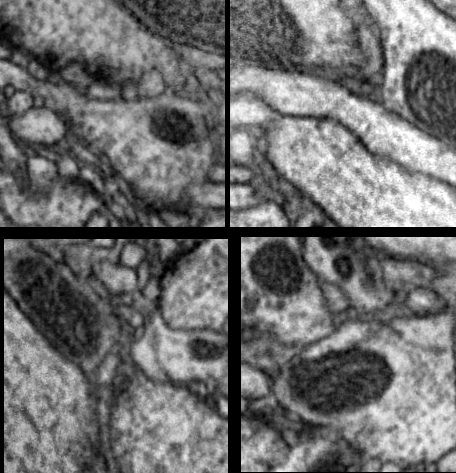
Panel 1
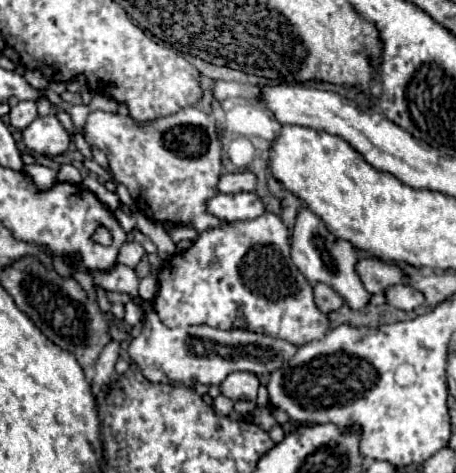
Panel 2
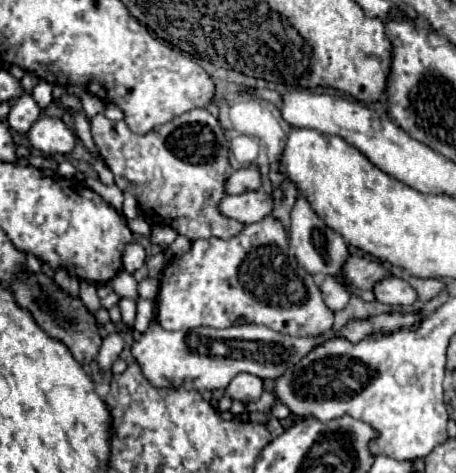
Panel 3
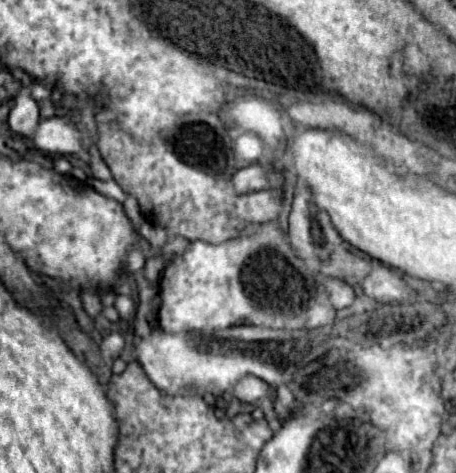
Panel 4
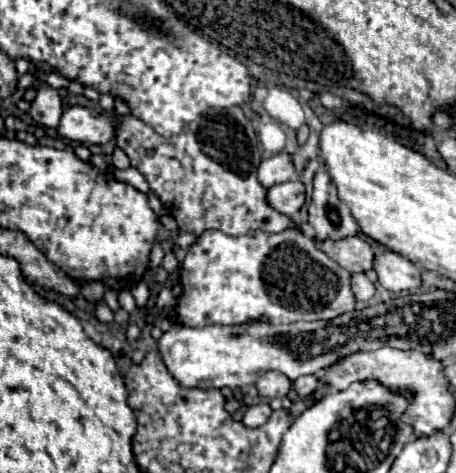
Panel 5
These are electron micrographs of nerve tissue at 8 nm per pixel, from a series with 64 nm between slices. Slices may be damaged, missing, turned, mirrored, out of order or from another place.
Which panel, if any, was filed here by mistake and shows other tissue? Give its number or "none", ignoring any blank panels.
none

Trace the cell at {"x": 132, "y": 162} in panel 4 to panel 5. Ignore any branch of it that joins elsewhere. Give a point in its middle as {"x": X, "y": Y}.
{"x": 208, "y": 177}

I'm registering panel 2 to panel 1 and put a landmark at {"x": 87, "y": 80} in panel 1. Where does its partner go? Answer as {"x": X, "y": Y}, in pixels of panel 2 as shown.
{"x": 90, "y": 90}

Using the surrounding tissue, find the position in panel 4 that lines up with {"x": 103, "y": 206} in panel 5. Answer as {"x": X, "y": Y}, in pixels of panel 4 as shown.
{"x": 83, "y": 217}

